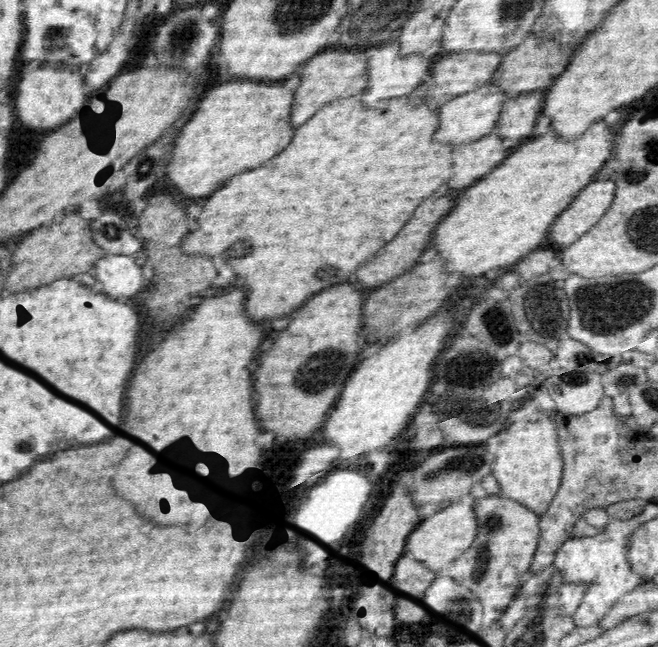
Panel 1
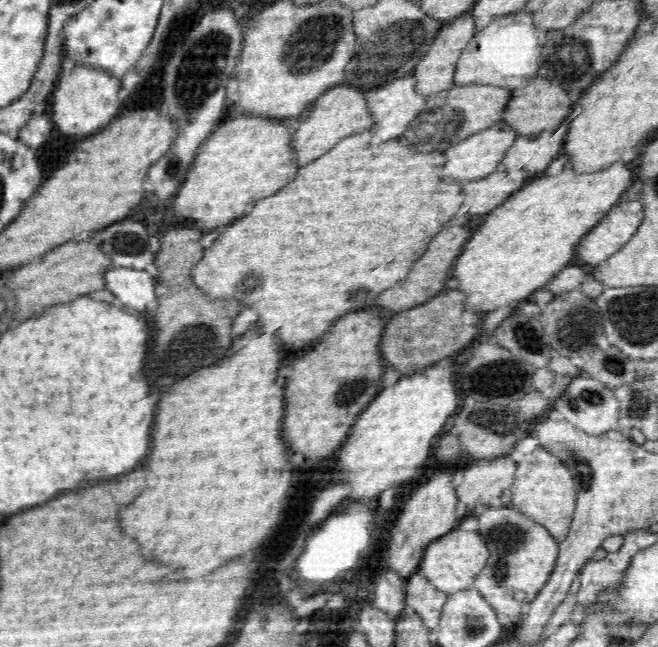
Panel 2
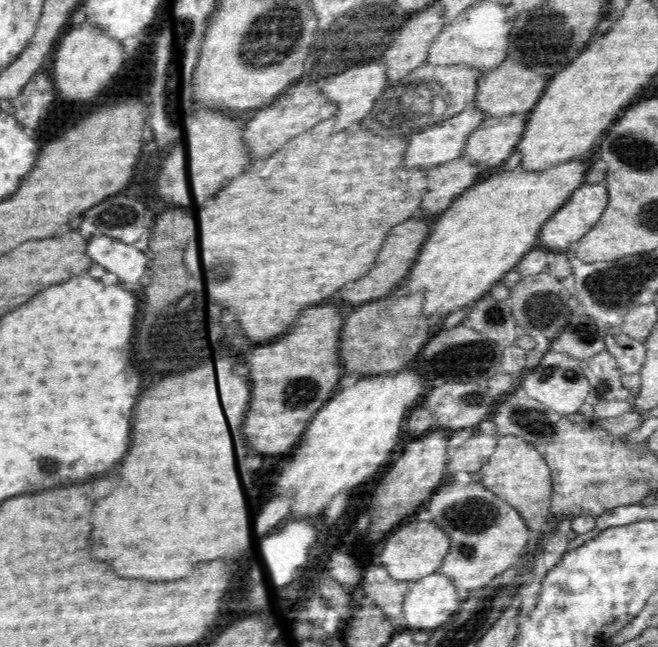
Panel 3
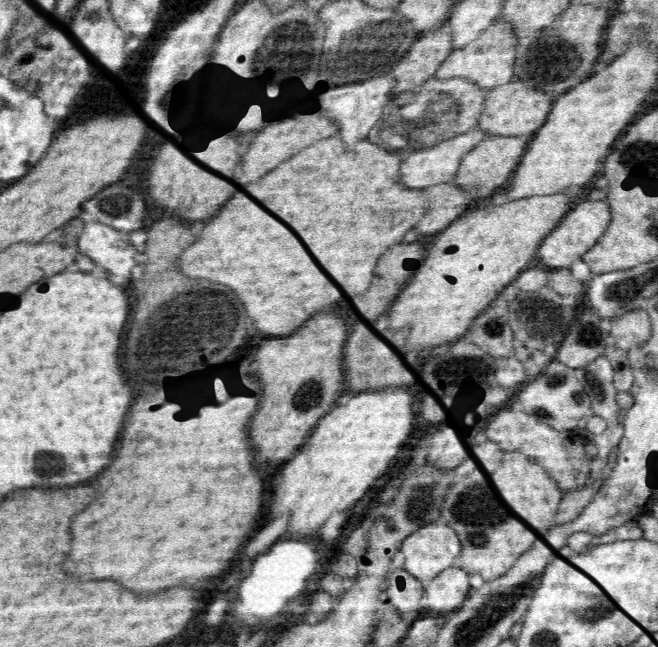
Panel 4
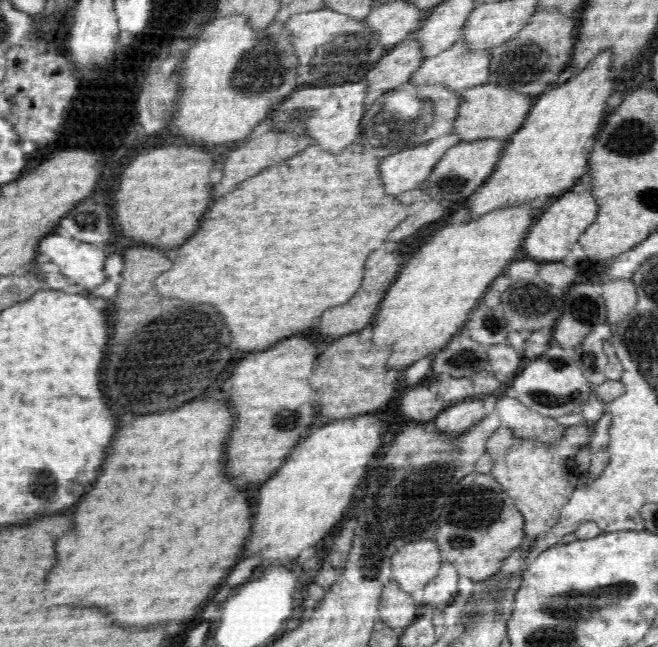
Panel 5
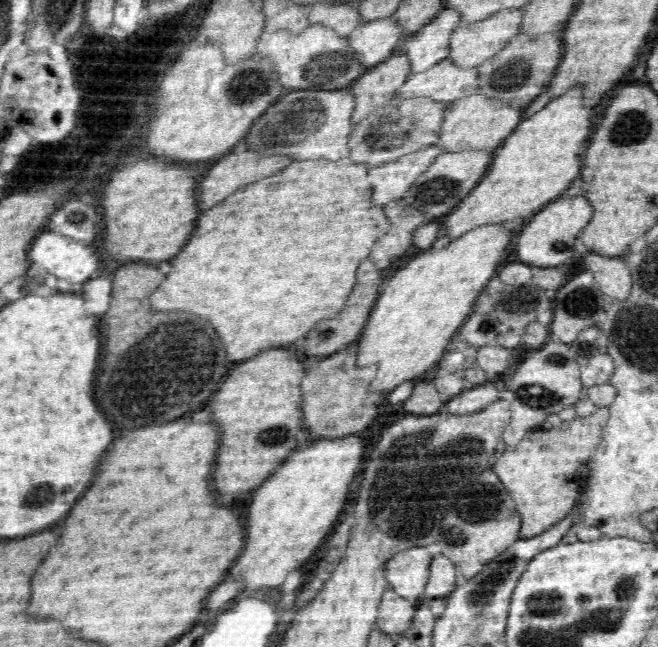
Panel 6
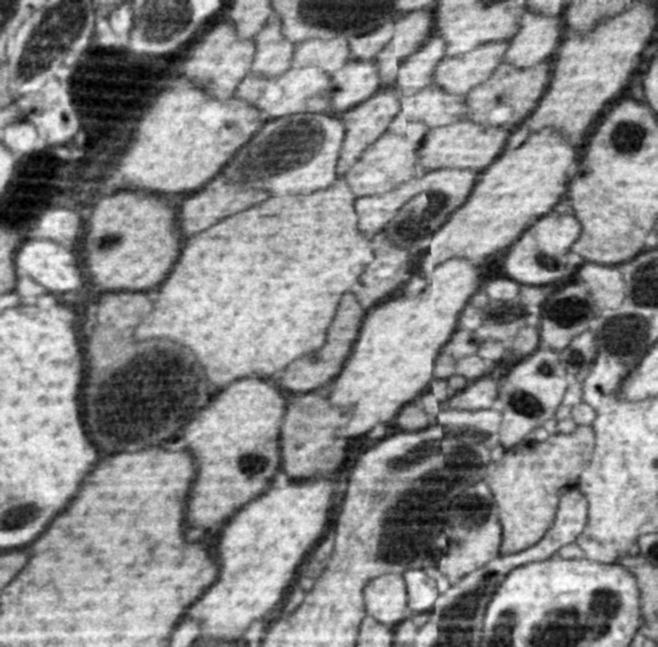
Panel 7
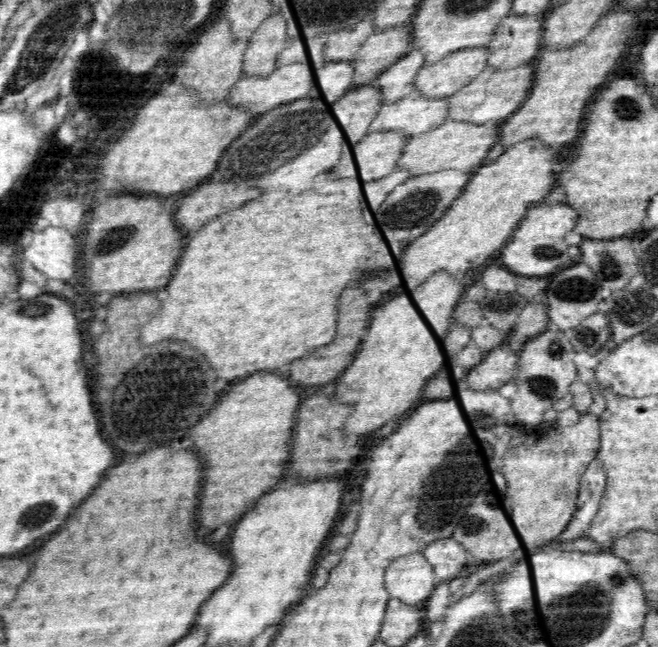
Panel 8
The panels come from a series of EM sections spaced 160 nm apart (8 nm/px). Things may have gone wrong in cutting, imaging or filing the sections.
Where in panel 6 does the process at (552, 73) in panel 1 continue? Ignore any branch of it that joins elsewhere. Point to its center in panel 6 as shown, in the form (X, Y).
(478, 123)

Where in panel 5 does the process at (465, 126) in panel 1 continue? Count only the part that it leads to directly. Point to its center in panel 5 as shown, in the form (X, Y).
(402, 173)

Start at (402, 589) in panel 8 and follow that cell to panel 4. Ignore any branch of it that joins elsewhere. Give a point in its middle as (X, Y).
(430, 551)

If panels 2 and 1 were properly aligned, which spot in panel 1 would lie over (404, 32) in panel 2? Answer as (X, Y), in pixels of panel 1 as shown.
(380, 9)

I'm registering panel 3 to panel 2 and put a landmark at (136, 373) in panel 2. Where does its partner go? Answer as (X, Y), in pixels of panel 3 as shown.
(137, 344)

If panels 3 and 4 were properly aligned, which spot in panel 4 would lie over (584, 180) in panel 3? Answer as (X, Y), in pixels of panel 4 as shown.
(595, 191)

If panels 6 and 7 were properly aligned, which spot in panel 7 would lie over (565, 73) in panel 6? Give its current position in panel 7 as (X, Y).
(566, 87)

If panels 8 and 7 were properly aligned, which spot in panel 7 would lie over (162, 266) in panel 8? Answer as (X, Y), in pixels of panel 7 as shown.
(147, 280)

